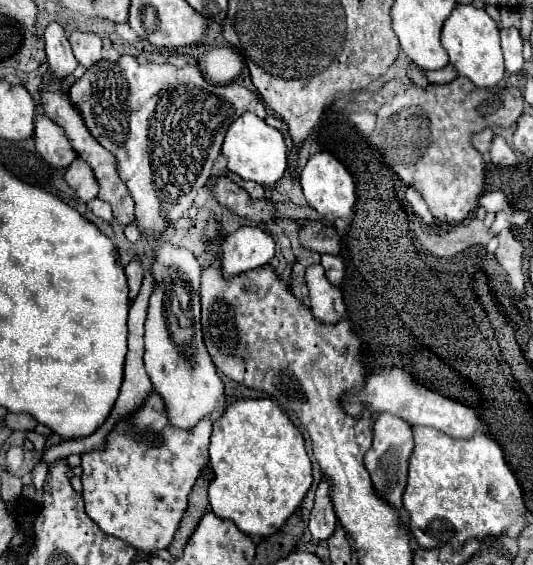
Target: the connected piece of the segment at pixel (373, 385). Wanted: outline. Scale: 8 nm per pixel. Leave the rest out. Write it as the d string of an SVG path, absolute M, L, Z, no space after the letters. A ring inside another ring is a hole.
M386 368L380 372L378 370L368 372L368 382L366 382L364 390L360 394L344 396L344 406L346 406L348 414L352 414L352 416L360 416L360 410L364 406L370 406L372 412L386 410L386 412L392 412L392 414L404 418L412 426L416 426L416 424L434 426L452 438L464 438L464 440L472 438L480 424L480 420L472 408L420 386L418 382L414 382L410 372L402 370L402 368Z

